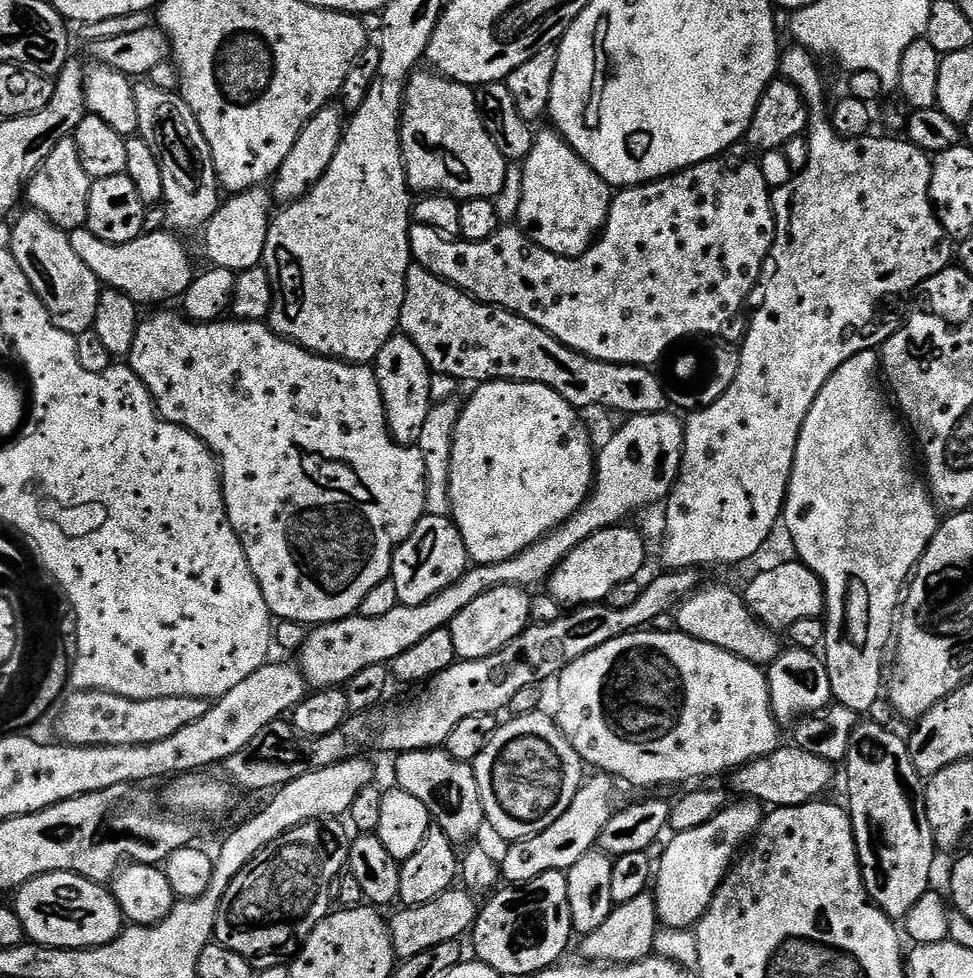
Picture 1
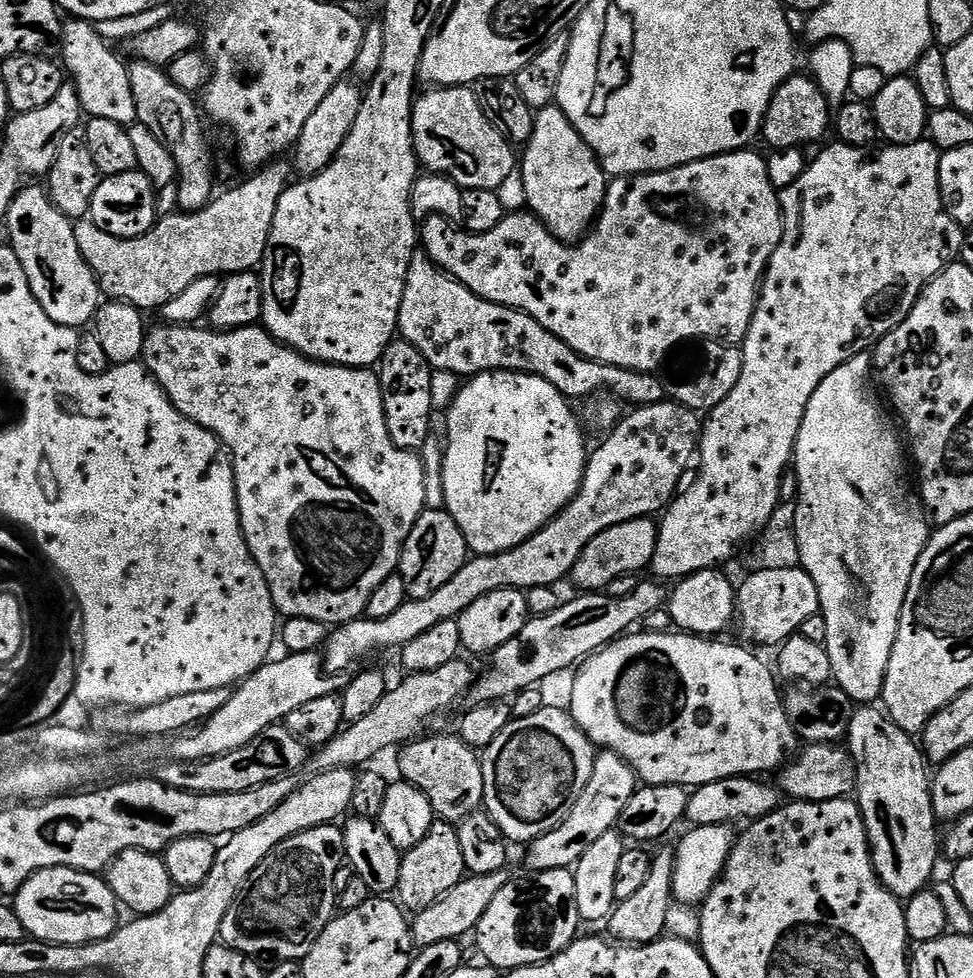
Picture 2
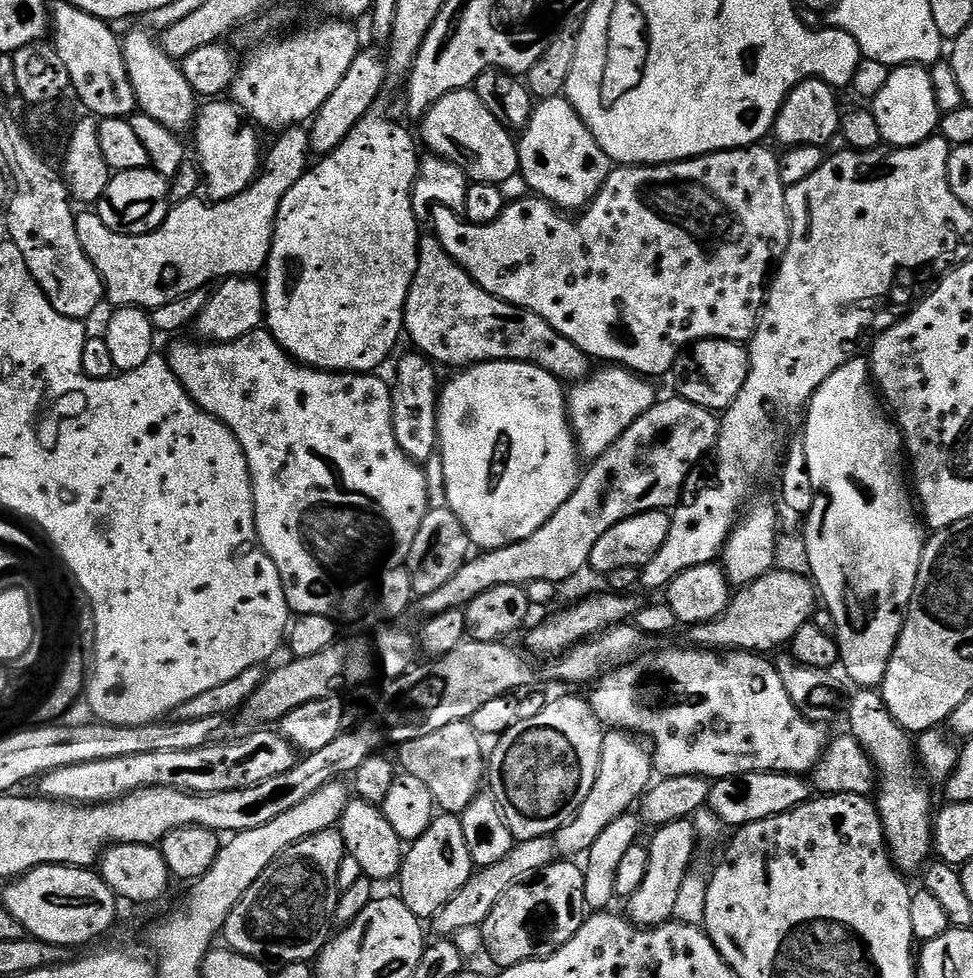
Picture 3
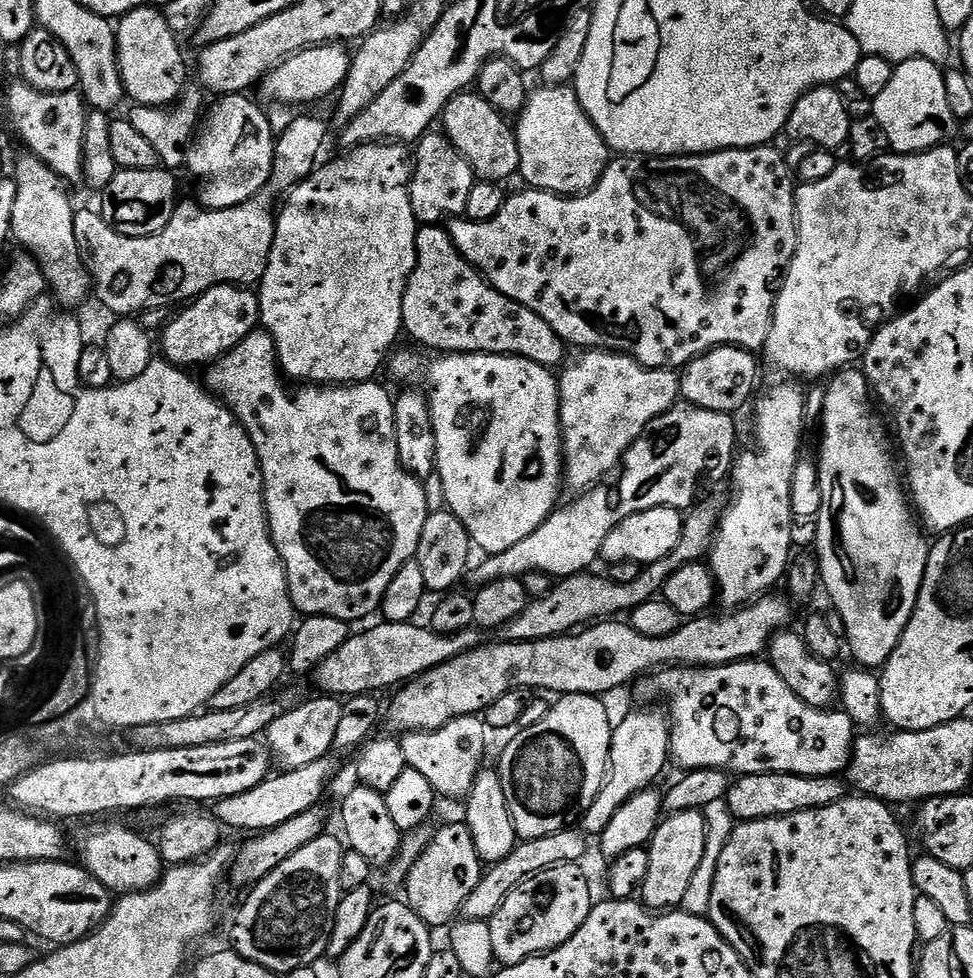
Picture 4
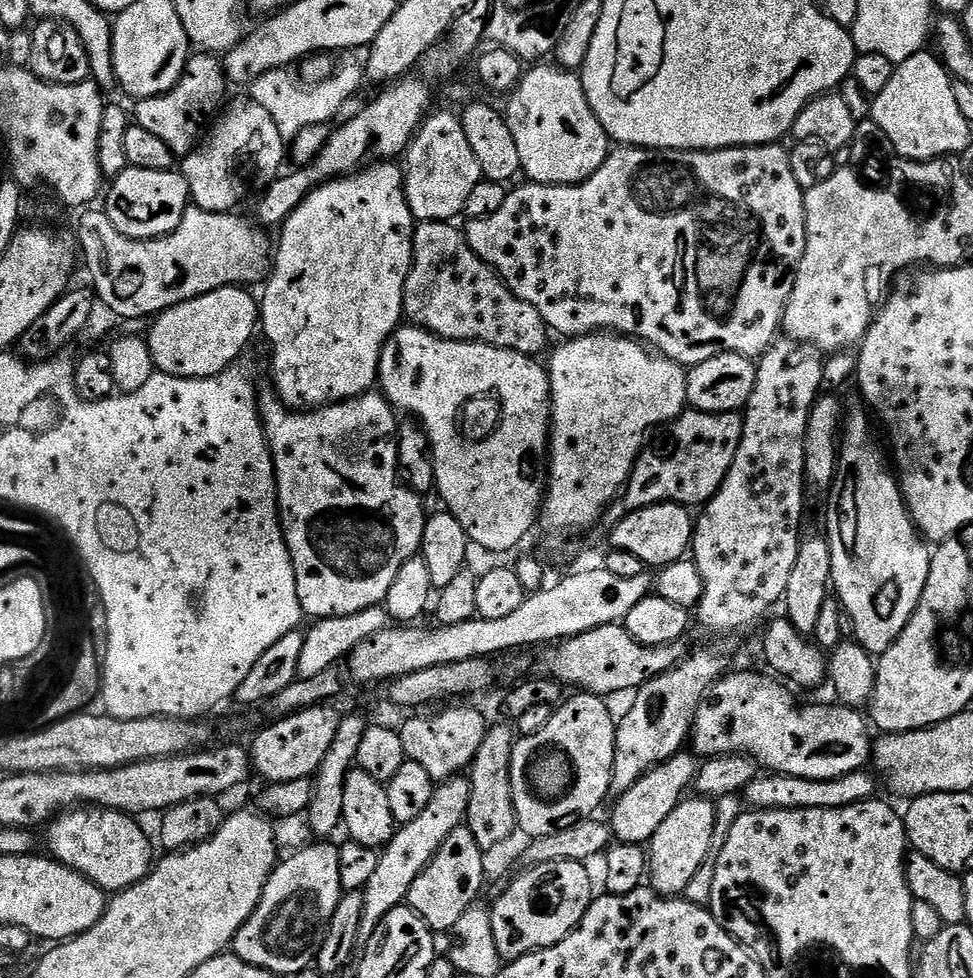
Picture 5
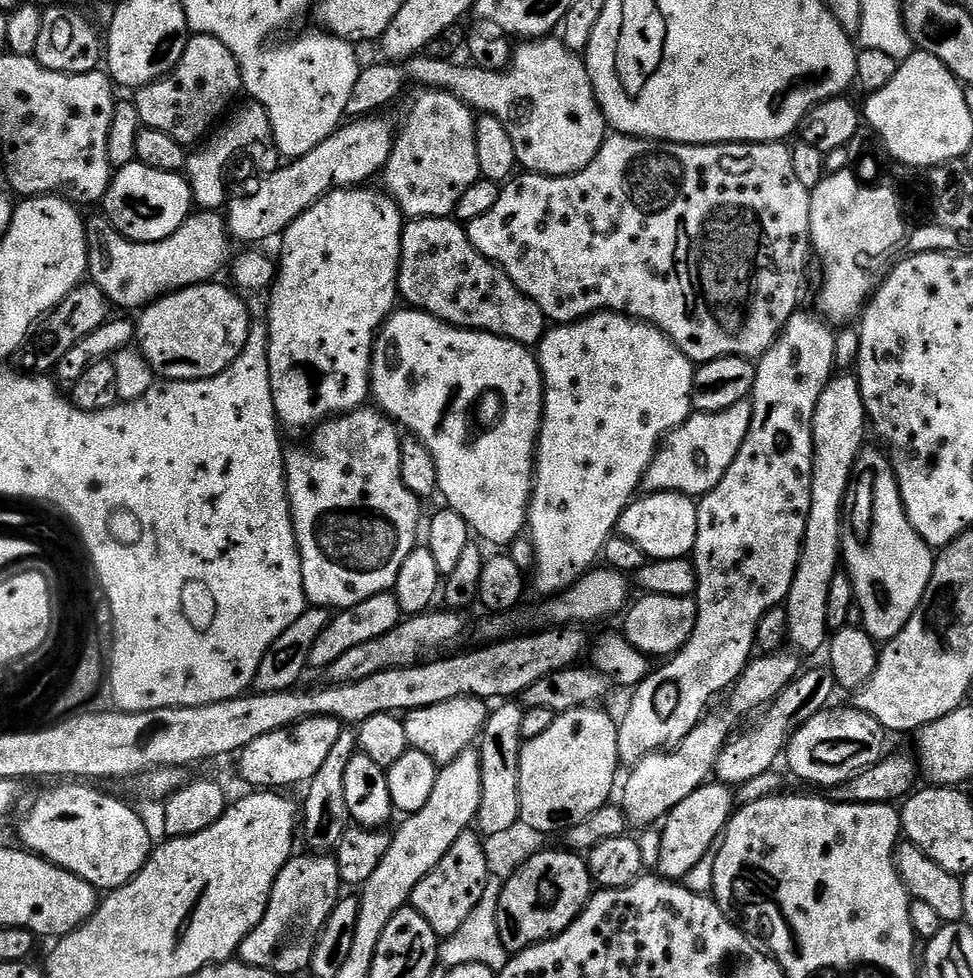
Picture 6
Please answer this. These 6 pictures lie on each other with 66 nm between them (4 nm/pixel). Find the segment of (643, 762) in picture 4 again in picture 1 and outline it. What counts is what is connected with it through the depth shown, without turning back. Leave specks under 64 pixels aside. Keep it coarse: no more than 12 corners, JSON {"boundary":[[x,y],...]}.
{"boundary":[[585,779],[554,826],[515,841],[502,876],[564,872],[600,844],[617,781]]}

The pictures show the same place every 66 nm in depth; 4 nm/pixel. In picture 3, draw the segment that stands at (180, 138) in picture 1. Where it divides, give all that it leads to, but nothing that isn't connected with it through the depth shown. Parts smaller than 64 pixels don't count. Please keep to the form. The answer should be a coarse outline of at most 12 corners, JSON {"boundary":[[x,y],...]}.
{"boundary":[[151,31],[122,40],[137,109],[191,133],[197,94]]}

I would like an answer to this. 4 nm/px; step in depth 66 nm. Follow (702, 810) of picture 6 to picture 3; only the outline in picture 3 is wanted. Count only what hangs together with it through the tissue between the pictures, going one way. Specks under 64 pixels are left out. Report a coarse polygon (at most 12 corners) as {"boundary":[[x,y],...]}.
{"boundary":[[691,819],[651,833],[650,870],[627,897],[641,929],[673,919],[698,848]]}

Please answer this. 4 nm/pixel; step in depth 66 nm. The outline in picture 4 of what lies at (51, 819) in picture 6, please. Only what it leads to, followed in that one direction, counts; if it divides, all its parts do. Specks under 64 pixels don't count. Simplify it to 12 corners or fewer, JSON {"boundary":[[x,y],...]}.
{"boundary":[[96,828],[83,867],[112,894],[160,883],[152,840]]}

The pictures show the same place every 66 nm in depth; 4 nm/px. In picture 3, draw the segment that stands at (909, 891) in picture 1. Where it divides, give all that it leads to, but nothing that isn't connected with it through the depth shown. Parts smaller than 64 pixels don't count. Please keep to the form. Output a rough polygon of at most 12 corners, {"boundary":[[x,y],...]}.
{"boundary":[[876,690],[853,691],[850,735],[876,767],[874,796],[901,873],[933,855],[934,807],[914,740]]}

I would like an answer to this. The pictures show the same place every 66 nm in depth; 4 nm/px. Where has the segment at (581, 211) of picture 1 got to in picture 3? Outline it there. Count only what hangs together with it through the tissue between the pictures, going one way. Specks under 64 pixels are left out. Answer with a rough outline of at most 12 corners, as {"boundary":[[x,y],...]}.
{"boundary":[[563,95],[519,133],[529,193],[587,208],[614,167]]}

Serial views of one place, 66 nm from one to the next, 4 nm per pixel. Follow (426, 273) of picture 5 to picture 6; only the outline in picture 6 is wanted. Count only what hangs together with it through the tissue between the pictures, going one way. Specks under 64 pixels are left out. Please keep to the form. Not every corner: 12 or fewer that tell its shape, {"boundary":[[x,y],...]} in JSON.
{"boundary":[[405,223],[398,296],[539,345],[546,317],[463,223]]}

